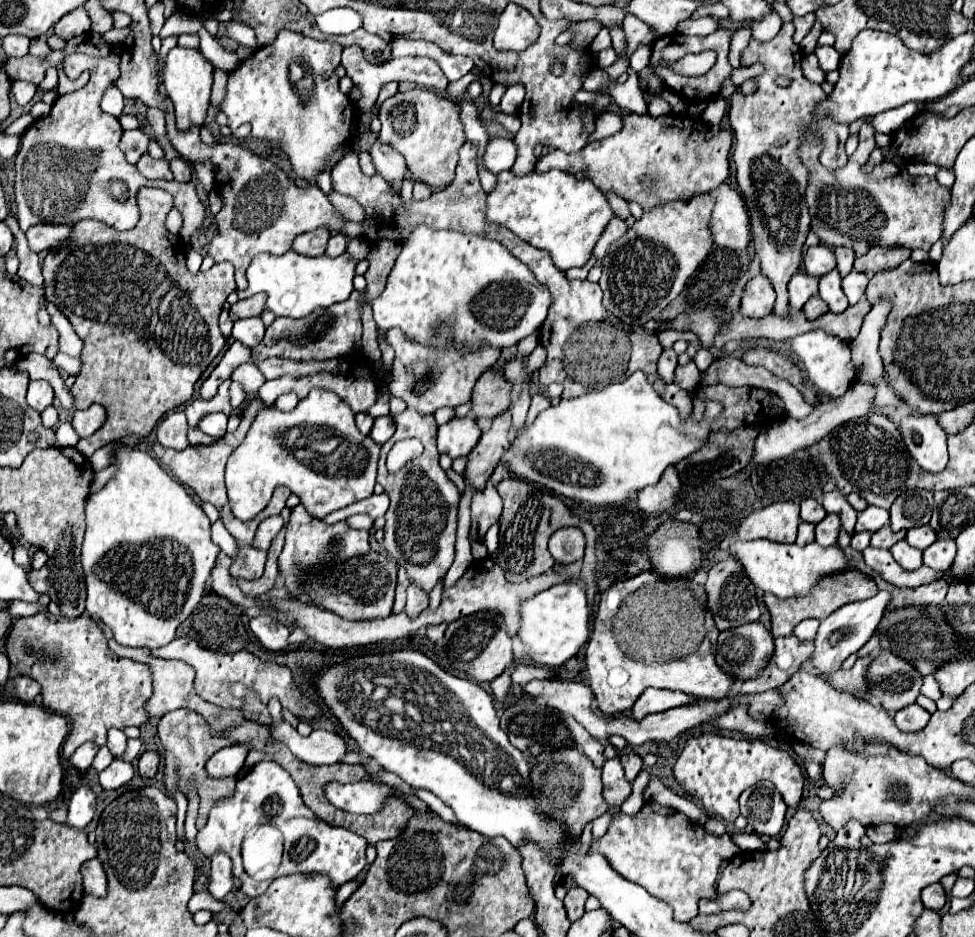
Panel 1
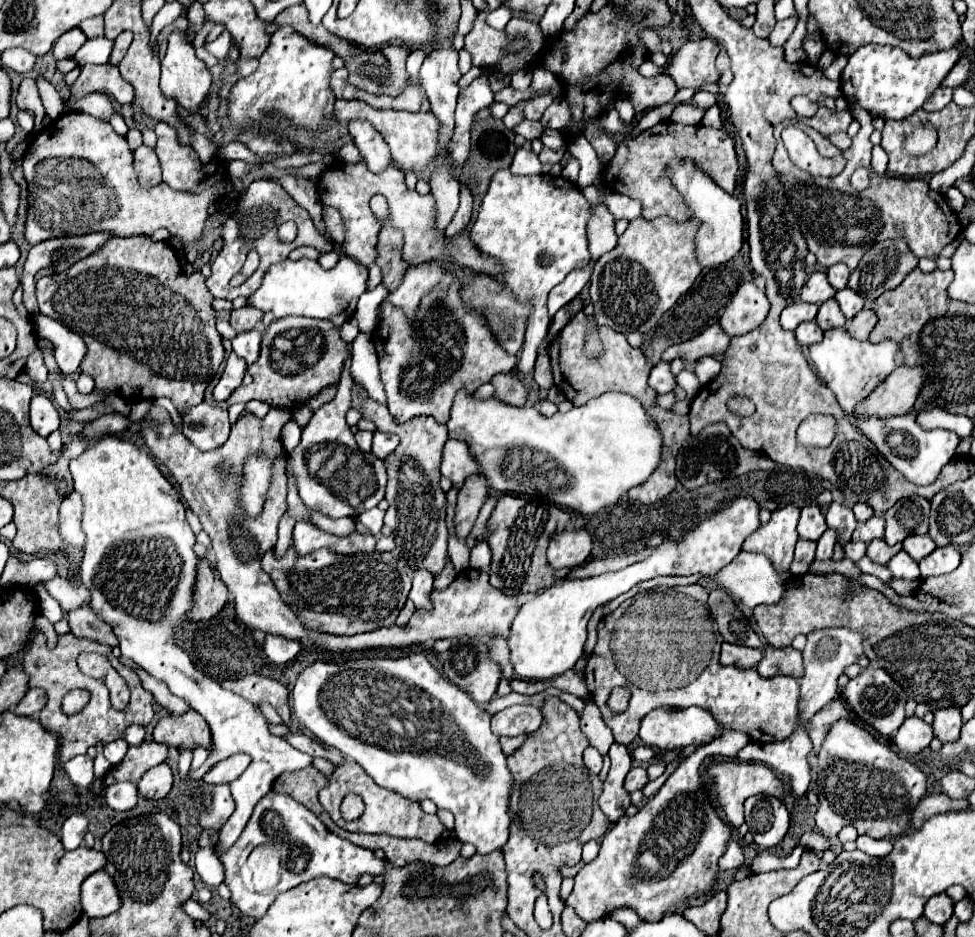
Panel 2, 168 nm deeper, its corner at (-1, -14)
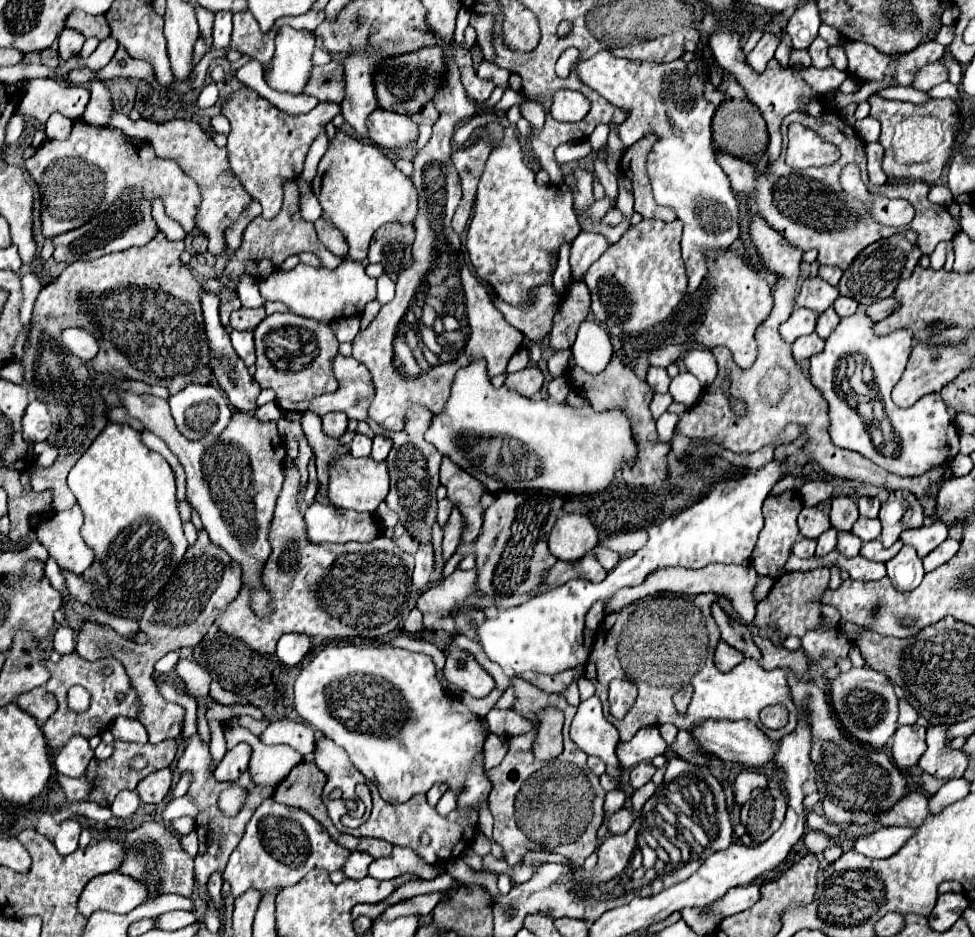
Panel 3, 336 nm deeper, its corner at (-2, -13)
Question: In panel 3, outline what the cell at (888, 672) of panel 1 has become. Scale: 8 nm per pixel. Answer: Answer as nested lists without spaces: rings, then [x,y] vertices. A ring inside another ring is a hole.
[[[867,665],[859,669],[853,667],[851,671],[841,673],[831,683],[831,705],[839,721],[851,735],[855,735],[863,743],[873,745],[875,749],[885,747],[897,729],[897,715],[899,715],[897,703],[899,701],[895,697],[893,683],[889,681],[889,677]]]

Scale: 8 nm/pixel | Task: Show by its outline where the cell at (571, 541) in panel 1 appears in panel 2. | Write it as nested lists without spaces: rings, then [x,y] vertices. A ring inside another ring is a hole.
[[[564,530],[554,534],[548,546],[548,562],[552,568],[576,568],[592,550],[592,538],[586,530]]]

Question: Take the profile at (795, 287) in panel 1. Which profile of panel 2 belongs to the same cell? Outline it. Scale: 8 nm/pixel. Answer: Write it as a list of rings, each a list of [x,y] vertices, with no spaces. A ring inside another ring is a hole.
[[[796,302],[790,308],[786,308],[780,314],[780,324],[784,330],[794,332],[798,328],[798,324],[802,322],[812,322],[816,318],[818,306],[816,304],[804,304],[804,302]]]

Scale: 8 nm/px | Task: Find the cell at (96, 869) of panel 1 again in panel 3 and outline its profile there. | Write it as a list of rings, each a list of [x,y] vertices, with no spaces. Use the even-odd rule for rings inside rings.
[[[113,871],[97,875],[85,885],[79,897],[79,911],[85,917],[99,909],[111,913],[129,913],[141,905],[145,897],[147,887],[141,887],[139,881]]]

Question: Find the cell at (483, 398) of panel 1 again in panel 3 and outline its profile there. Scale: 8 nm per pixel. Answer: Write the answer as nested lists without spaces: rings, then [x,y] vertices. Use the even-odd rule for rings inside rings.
[[[525,367],[517,373],[507,373],[507,379],[505,379],[505,387],[525,397],[531,397],[533,393],[537,393],[541,385],[543,385],[543,373],[537,367]]]

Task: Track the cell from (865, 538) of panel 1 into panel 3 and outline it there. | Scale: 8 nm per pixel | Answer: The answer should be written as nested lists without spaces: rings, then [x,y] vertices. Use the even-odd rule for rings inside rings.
[[[839,533],[837,535],[837,551],[843,557],[855,557],[855,555],[859,555],[861,547],[863,547],[863,541],[859,537],[855,537],[853,533]]]

